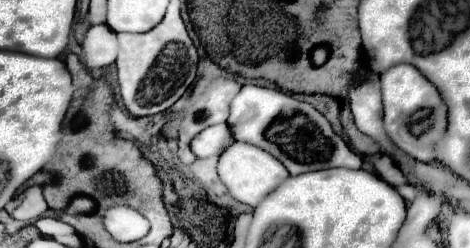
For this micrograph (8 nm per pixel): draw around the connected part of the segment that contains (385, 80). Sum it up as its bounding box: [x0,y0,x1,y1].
[380,64,446,162]

